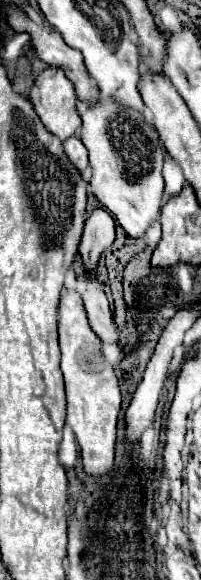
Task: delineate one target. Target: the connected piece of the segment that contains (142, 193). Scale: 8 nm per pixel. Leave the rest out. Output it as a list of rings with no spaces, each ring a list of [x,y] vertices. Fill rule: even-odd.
[[[100,98],[96,104],[84,104],[78,100],[78,112],[82,118],[80,140],[88,148],[92,168],[90,184],[94,196],[118,220],[126,234],[138,238],[146,232],[162,208],[164,156],[158,134],[154,126],[146,122],[144,114],[124,108],[114,100]]]

